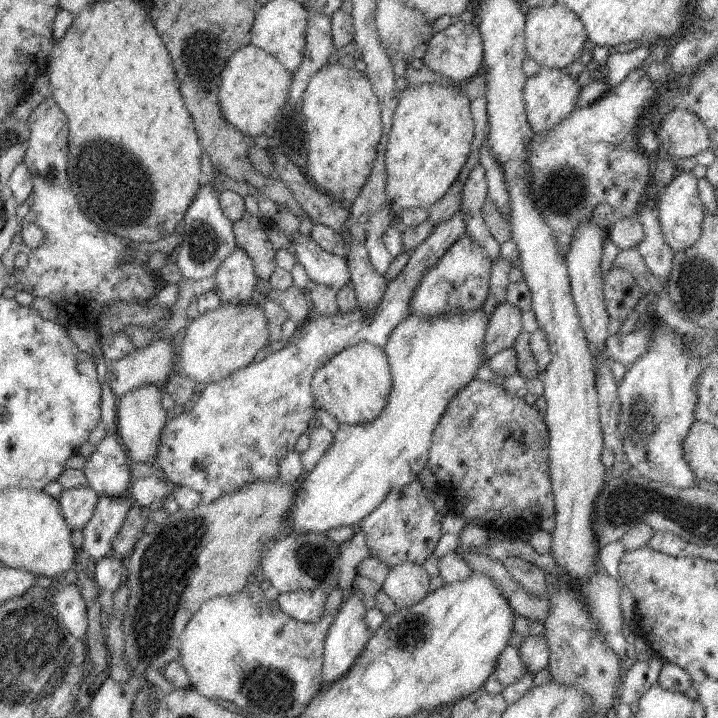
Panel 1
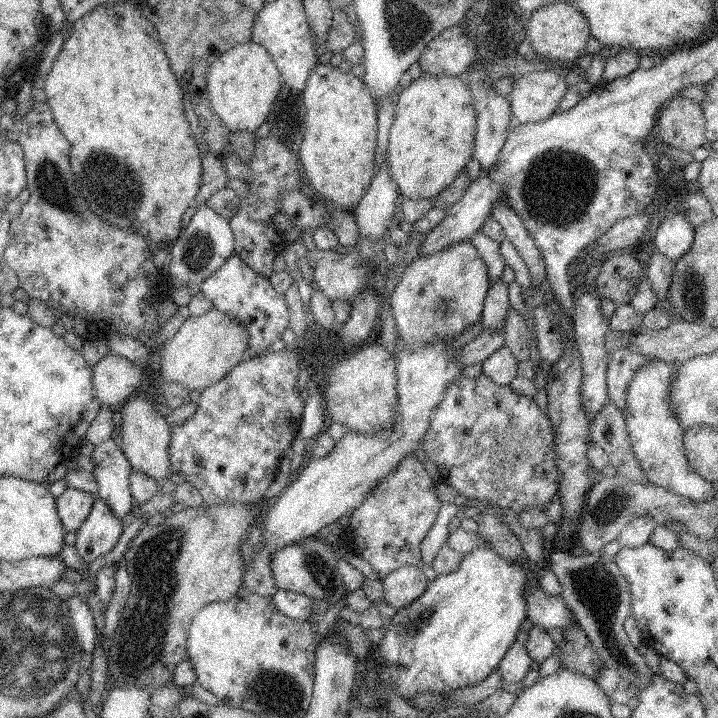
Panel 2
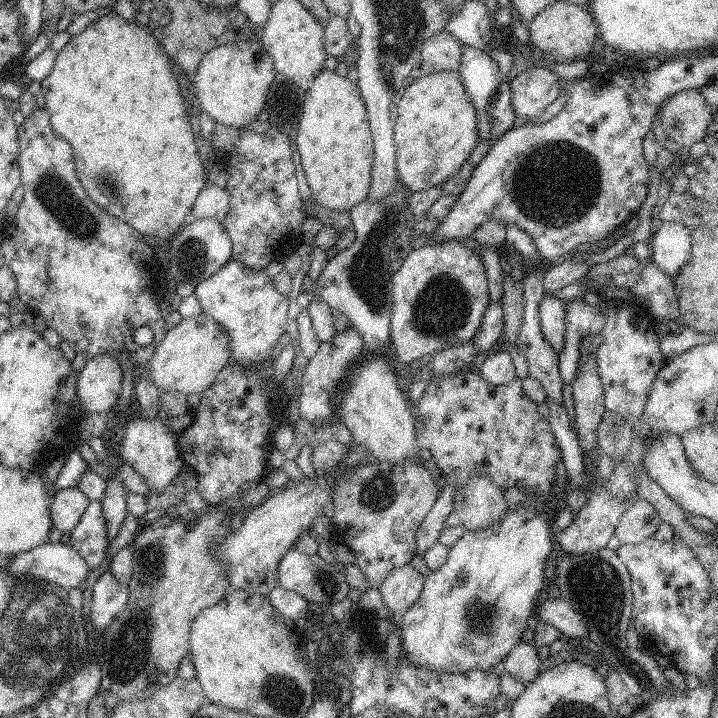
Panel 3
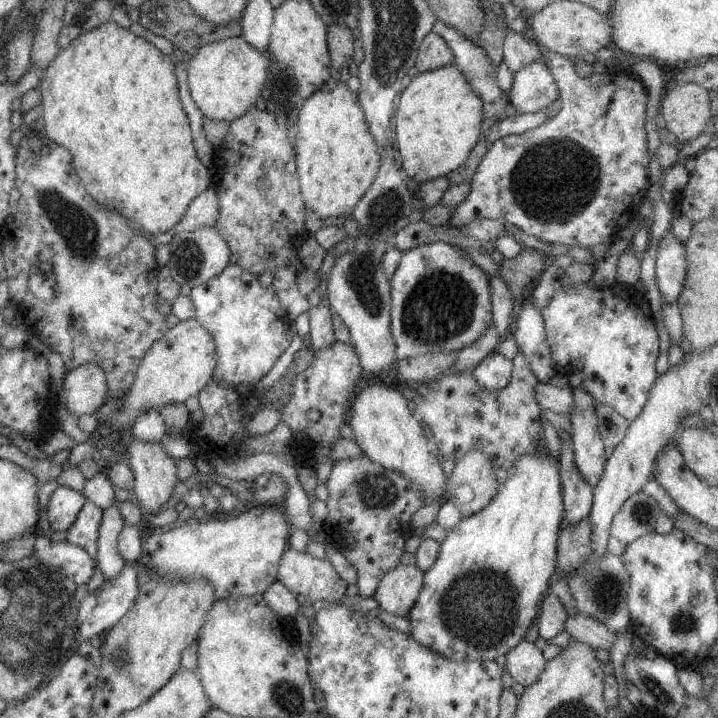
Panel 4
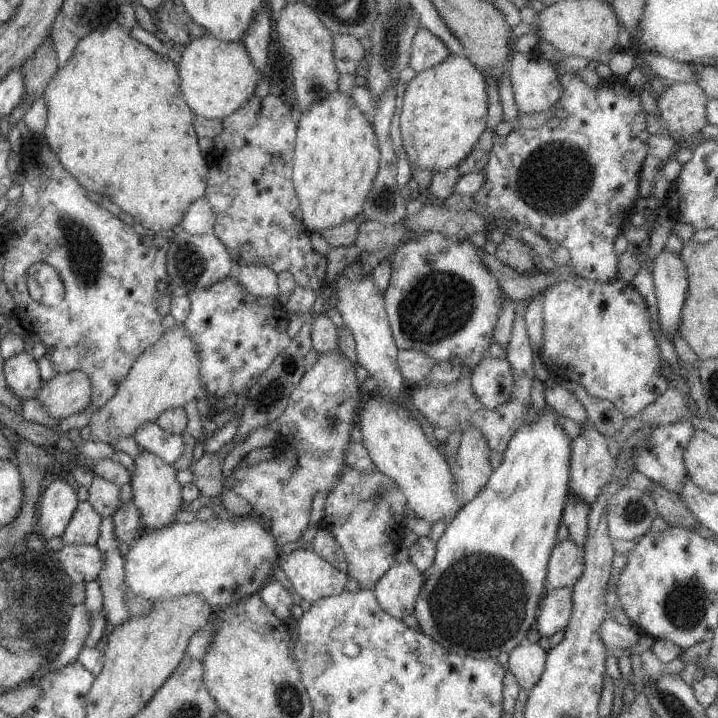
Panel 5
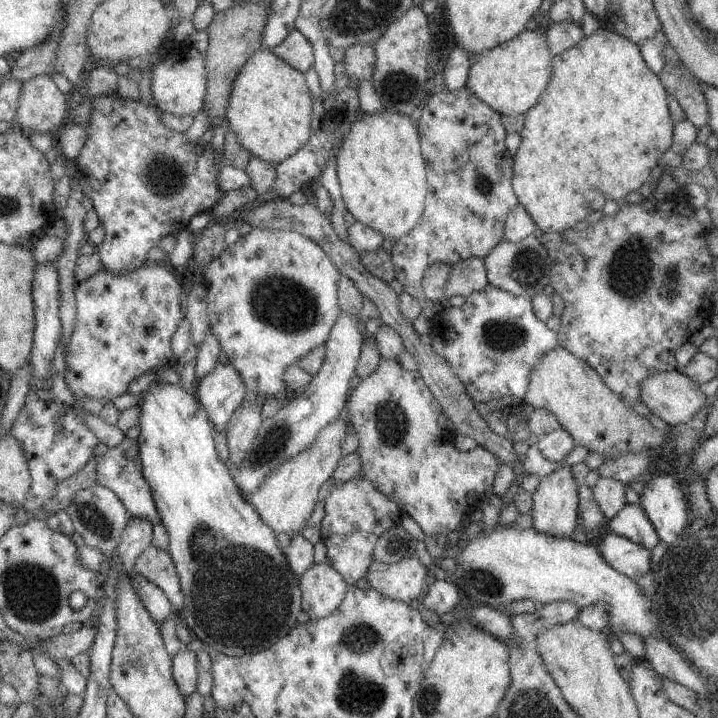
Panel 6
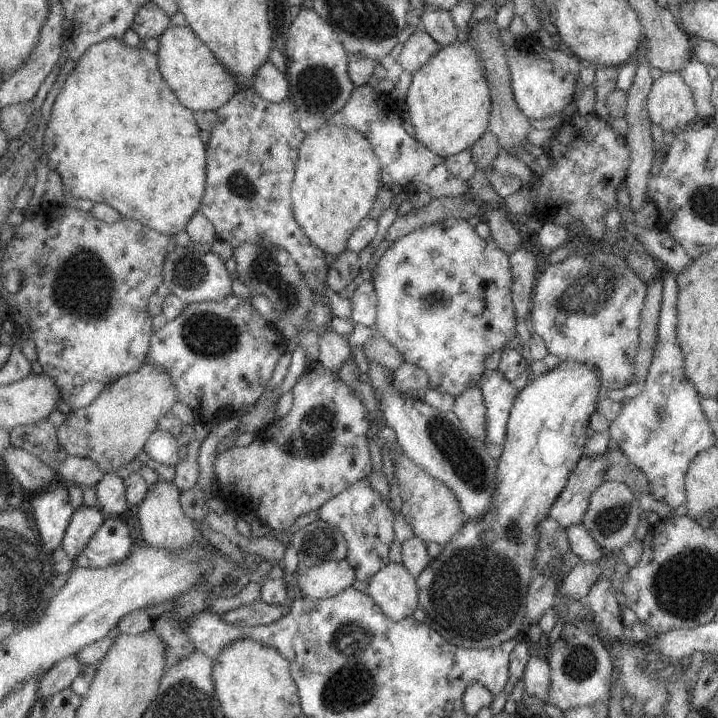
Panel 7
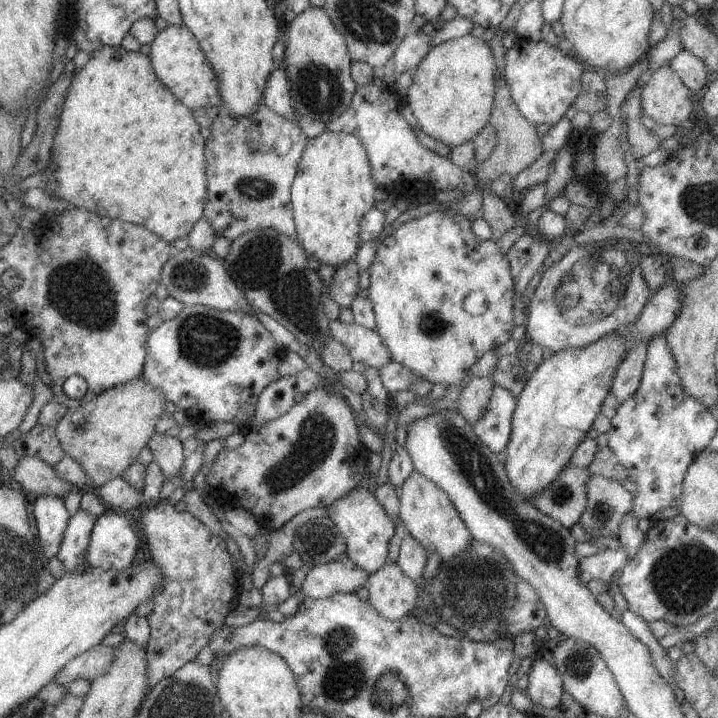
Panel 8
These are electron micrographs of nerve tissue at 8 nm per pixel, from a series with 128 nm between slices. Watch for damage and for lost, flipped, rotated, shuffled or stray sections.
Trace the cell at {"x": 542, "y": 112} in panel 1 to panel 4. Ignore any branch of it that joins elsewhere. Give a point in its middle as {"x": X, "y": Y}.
{"x": 534, "y": 88}

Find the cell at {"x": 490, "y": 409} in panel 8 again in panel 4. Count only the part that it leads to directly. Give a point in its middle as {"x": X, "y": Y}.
{"x": 493, "y": 371}

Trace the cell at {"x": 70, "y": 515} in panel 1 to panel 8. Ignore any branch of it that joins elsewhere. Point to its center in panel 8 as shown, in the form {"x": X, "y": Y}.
{"x": 51, "y": 516}

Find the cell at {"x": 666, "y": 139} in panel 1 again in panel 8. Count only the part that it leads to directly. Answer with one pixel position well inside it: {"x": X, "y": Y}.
{"x": 665, "y": 98}

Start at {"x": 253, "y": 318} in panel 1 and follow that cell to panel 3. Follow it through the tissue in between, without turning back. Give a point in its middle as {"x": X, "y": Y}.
{"x": 187, "y": 360}

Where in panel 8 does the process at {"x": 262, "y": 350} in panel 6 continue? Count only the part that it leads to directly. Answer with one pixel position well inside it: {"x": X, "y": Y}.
{"x": 420, "y": 274}

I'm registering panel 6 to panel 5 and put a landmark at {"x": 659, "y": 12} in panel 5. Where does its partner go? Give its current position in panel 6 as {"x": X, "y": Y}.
{"x": 58, "y": 12}

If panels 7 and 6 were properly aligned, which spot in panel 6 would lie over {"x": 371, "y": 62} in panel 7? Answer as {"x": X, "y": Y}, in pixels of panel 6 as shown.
{"x": 346, "y": 62}

